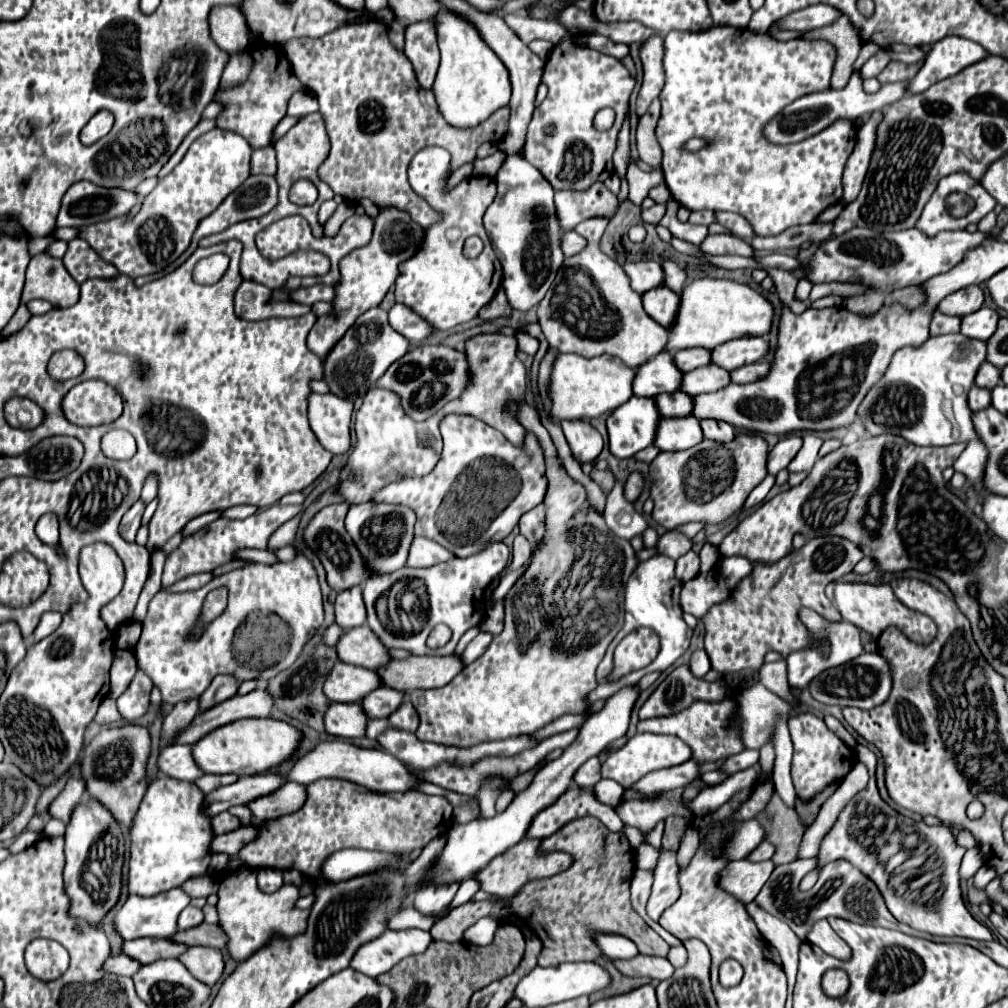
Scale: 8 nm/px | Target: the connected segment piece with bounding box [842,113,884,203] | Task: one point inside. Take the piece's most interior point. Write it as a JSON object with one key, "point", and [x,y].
{"point":[856,168]}

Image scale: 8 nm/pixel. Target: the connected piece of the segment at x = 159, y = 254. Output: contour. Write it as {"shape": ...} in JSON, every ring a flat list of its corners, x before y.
{"shape":[[212,129,198,137,184,159,144,197,138,215,80,227,80,237,86,239,104,261,132,279,158,273,188,249,198,221,216,211,216,205,248,179,250,157,252,147,244,137,234,131]]}

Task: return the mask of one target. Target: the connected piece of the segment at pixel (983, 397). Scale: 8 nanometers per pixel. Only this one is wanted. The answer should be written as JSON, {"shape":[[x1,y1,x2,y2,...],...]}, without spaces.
{"shape":[[972,387,968,393,968,403,972,405,974,411,982,411,982,409,988,409,992,405,992,395,988,389]]}

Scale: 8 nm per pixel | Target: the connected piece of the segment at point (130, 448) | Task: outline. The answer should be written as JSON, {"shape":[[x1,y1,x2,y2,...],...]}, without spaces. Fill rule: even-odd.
{"shape":[[112,429,102,437,102,453,110,459,130,459,136,453,136,441,128,431]]}

